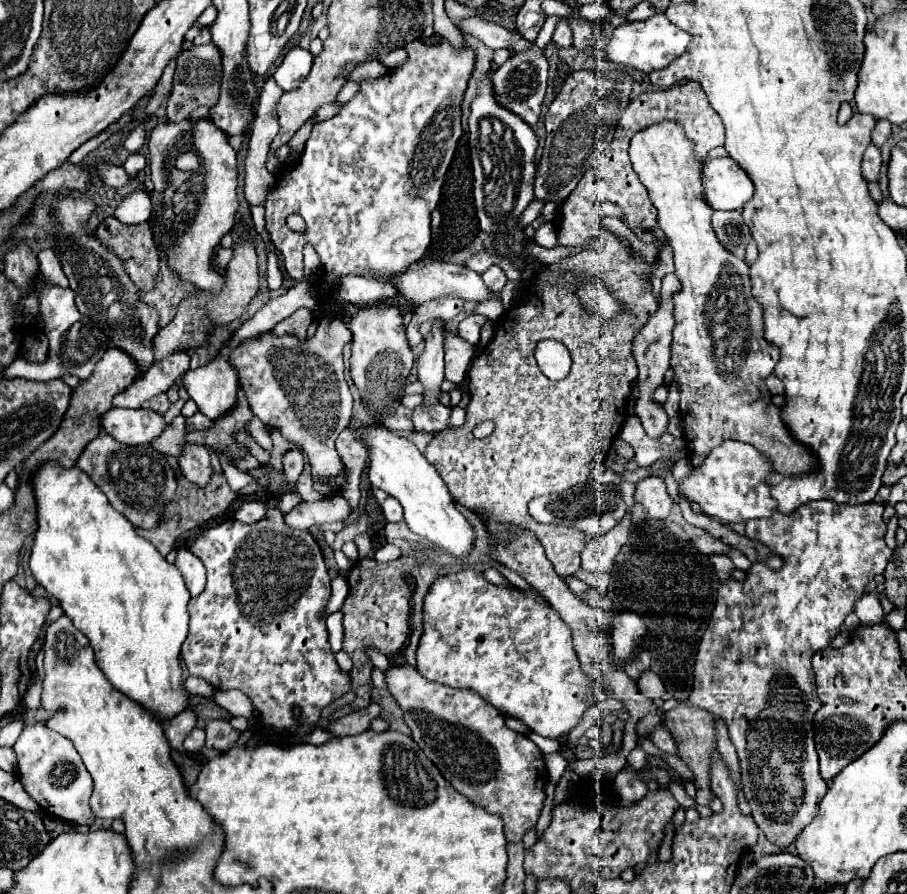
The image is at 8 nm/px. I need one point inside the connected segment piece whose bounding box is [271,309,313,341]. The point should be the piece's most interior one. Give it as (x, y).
(297, 324)

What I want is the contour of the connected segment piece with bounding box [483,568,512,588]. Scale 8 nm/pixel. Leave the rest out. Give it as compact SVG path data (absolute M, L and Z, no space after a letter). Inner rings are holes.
M494 568L487 569L483 575L487 581L494 585L512 588L512 584Z

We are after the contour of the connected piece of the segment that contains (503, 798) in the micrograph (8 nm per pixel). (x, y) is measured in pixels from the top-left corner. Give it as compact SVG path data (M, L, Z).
M391 665L385 677L391 695L403 709L403 719L411 729L411 737L419 743L423 753L437 765L441 775L473 805L483 807L489 813L501 815L507 843L523 841L525 833L537 827L539 813L545 801L547 769L541 749L525 735L507 729L503 715L473 691L451 689L447 685L427 681L411 665Z

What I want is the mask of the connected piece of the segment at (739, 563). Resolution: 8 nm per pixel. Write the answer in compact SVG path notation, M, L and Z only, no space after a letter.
M732 549L728 554L727 557L733 562L736 569L742 571L748 571L752 565L752 563L743 555L740 551L736 549Z

